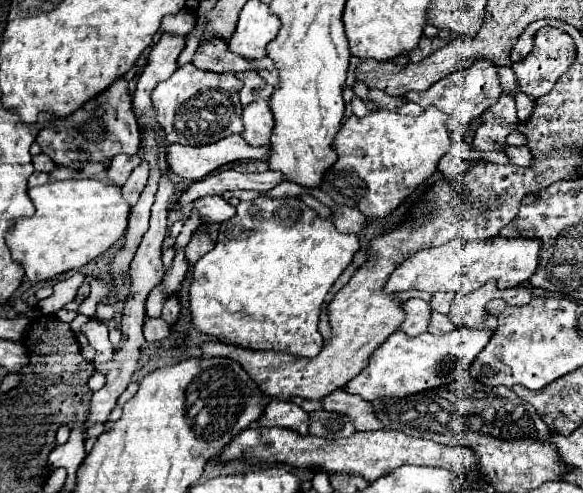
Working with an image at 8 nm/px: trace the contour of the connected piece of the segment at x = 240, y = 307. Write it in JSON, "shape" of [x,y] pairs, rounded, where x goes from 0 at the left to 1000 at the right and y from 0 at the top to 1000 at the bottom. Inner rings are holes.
{"shape":[[[437,402],[431,410],[413,410],[407,418],[407,434],[383,450],[376,462],[376,487],[362,511],[345,519],[338,535],[331,540],[331,572],[324,588],[324,625],[328,625],[328,657],[334,669],[341,669],[352,682],[365,682],[372,690],[427,706],[427,710],[472,710],[485,718],[503,718],[503,722],[520,722],[520,726],[537,726],[547,718],[554,702],[554,682],[544,669],[547,637],[551,637],[551,617],[564,592],[564,584],[575,576],[575,568],[585,560],[585,552],[602,535],[609,511],[616,507],[616,483],[609,475],[581,475],[575,458],[564,446],[547,442],[544,430],[537,430],[523,410],[509,402]]]}

